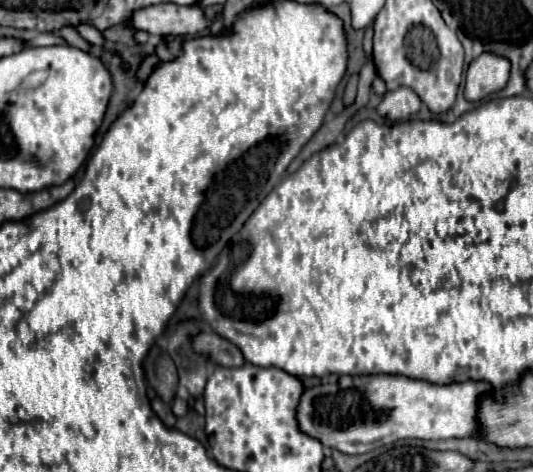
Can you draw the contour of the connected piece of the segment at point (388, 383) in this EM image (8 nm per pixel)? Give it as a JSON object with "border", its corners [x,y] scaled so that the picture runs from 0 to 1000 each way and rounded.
{"border":[[[666,794],[659,816],[647,824],[636,811],[602,811],[595,820],[572,824],[561,867],[557,892],[568,917],[598,930],[606,943],[632,951],[640,960],[674,964],[700,956],[715,943],[730,943],[749,930],[869,930],[902,917],[902,896],[895,883],[899,845],[906,837],[921,837],[929,828],[925,816],[910,807],[872,807],[846,816],[820,816],[794,803],[771,803],[760,794]]]}

